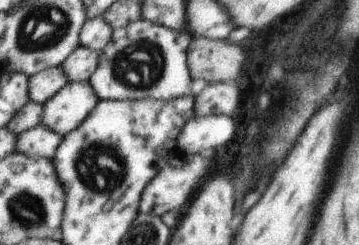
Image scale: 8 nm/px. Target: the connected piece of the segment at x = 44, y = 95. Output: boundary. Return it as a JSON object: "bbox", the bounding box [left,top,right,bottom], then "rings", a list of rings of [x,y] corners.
{"bbox":[28,66,69,105],"rings":[[[62,66],[43,69],[29,78],[28,97],[32,103],[38,105],[52,99],[69,82],[66,73],[62,71]]]}

